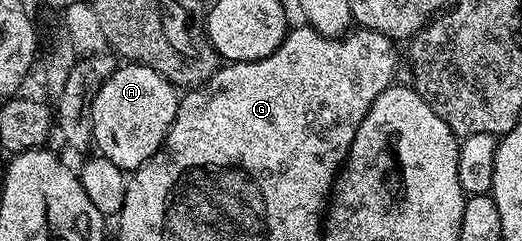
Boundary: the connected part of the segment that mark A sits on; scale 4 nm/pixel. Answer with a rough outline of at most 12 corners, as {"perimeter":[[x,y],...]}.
{"perimeter":[[122,63],[93,103],[93,144],[122,170],[165,144],[178,89]]}

